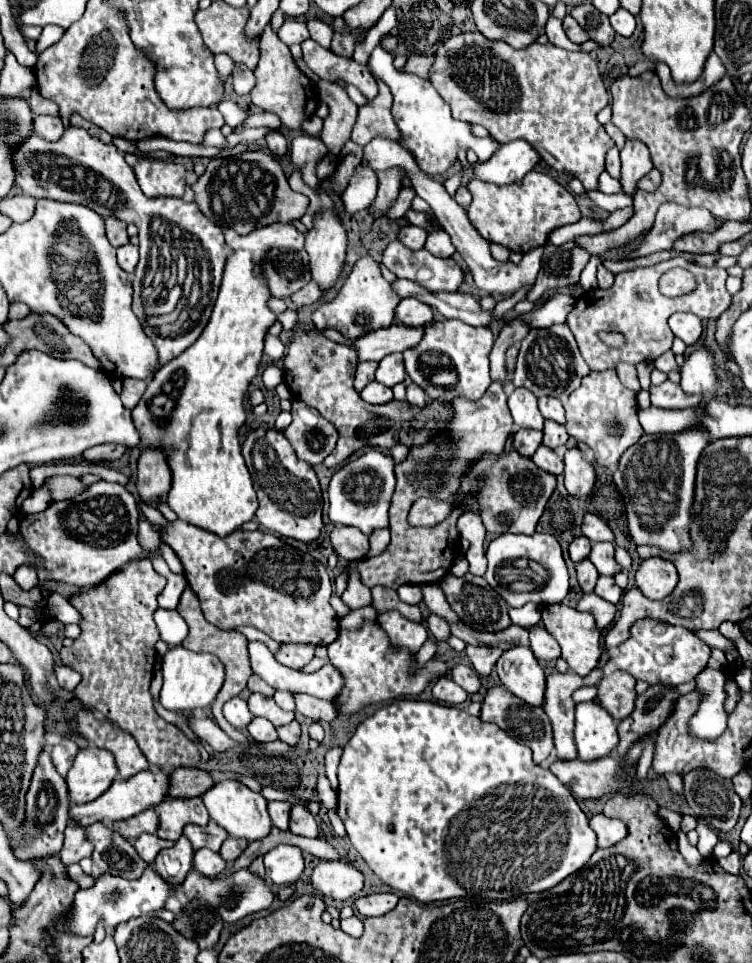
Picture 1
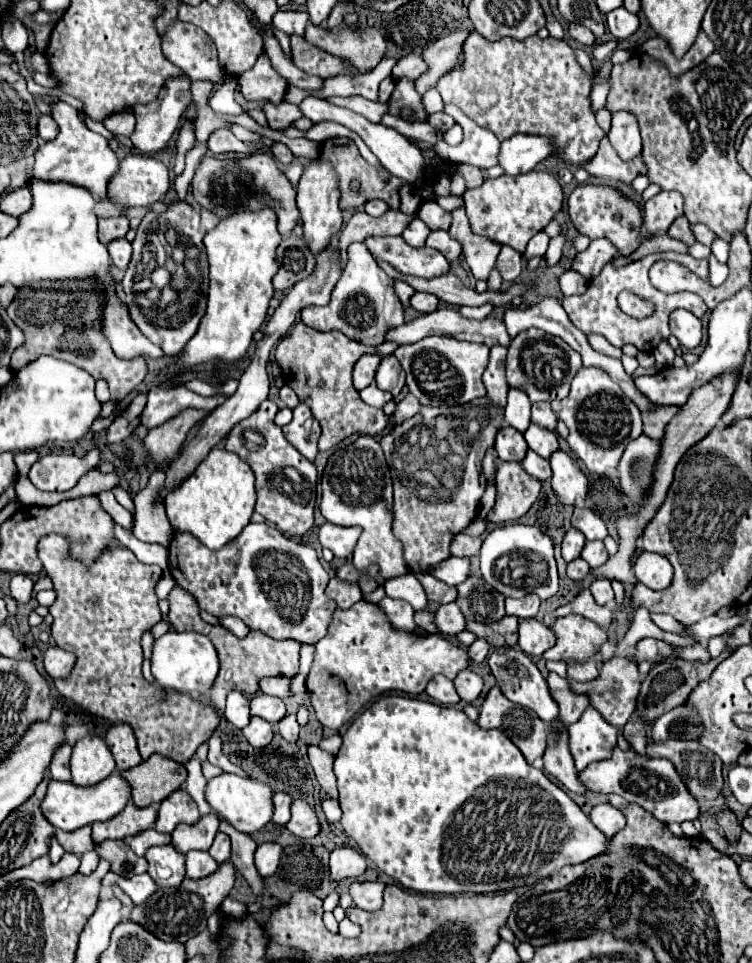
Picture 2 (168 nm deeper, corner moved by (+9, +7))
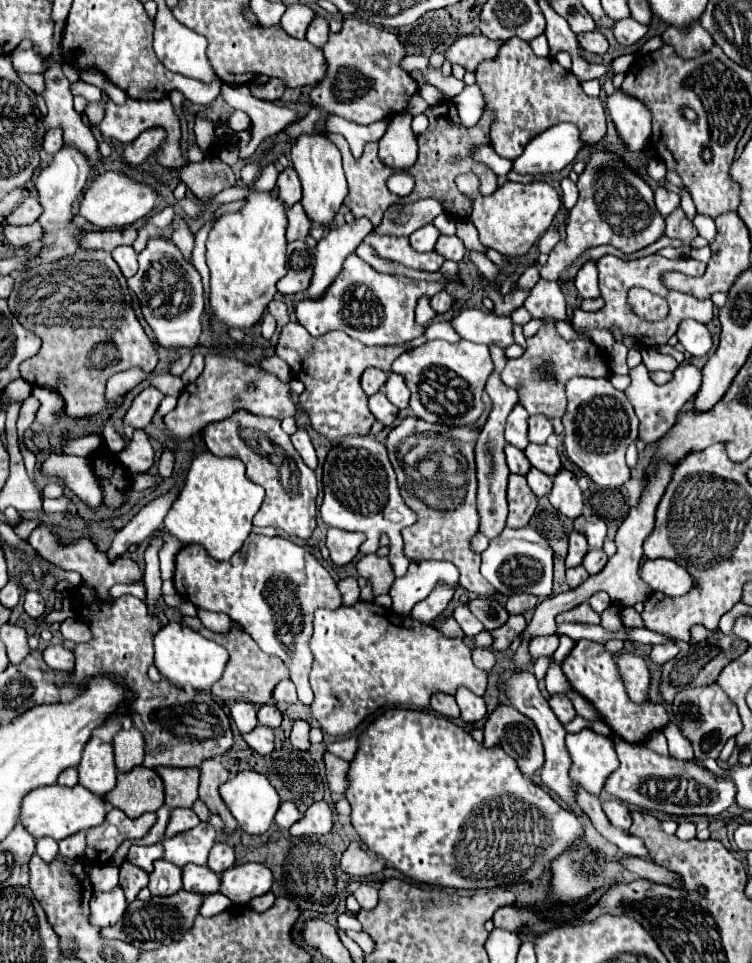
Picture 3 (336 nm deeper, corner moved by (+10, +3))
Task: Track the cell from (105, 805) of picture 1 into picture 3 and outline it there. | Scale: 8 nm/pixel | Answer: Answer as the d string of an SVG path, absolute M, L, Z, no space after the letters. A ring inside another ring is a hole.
M59 784L37 788L37 792L29 792L29 796L25 796L25 804L21 806L21 824L25 824L27 832L35 838L51 836L55 840L63 840L71 834L103 824L105 816L107 800L79 784L73 788L65 788Z

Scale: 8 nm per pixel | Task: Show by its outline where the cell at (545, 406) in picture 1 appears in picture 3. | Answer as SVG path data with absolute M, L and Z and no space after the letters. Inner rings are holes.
M535 414L529 418L529 440L537 444L545 444L545 440L553 434L553 424L547 416Z

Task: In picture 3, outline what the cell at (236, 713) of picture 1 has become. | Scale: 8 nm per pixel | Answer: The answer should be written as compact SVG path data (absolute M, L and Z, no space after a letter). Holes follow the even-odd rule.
M235 702L231 706L231 718L241 734L247 734L257 726L257 710L249 702Z

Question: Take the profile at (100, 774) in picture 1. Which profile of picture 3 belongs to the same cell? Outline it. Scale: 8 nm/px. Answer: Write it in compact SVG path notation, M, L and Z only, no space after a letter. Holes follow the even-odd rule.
M91 738L85 744L79 770L79 784L97 792L107 794L115 786L117 768L113 762L113 746L107 742L101 742L99 738Z

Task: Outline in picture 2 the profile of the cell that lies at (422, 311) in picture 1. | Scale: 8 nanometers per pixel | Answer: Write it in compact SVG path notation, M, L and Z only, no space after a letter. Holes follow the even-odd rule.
M416 292L414 296L412 296L412 308L414 310L418 310L418 312L434 312L436 308L438 308L438 296L434 296L434 294L428 294L428 292Z

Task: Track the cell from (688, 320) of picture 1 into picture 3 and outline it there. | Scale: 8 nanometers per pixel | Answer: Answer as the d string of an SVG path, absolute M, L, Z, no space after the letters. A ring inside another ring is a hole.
M681 320L677 338L691 356L703 356L711 348L711 334L709 334L707 326L703 326L695 320Z

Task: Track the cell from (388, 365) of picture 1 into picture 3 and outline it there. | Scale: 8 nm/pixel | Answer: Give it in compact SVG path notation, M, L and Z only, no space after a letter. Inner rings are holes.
M391 372L391 374L389 374L389 380L385 382L385 388L383 388L383 390L385 390L387 398L389 398L399 410L407 408L407 404L409 404L409 388L407 388L405 380L403 380L399 374Z

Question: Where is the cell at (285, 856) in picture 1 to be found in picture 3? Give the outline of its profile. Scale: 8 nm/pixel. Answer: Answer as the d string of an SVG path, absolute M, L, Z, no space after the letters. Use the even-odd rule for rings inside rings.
M249 862L223 872L221 892L235 904L247 904L251 898L265 894L271 888L273 874L265 864Z

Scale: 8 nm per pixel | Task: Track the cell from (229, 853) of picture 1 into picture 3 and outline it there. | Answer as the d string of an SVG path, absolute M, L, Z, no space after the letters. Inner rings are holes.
M217 842L217 844L211 848L211 852L209 852L209 862L207 862L207 866L209 866L213 872L221 874L221 872L225 872L227 868L231 868L233 862L235 862L233 848L231 848L229 844L225 844L225 842Z

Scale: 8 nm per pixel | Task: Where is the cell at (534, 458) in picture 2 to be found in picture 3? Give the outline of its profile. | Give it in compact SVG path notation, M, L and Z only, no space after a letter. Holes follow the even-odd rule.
M529 468L527 472L527 482L531 486L531 490L535 492L535 496L545 496L551 492L551 476L547 476L545 472L537 470L537 468Z

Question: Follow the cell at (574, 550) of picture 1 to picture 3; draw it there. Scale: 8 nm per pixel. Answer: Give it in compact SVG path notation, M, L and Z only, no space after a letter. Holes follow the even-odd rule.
M571 532L571 536L569 536L569 554L565 558L567 568L579 566L581 560L583 560L583 556L587 554L587 550L589 550L589 546L587 546L585 536L579 534L579 532Z

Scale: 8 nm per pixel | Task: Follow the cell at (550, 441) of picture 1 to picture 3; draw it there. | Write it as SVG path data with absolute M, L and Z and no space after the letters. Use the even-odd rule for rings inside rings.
M531 442L531 444L525 448L525 456L529 458L529 462L531 462L537 470L541 470L541 472L545 472L545 474L549 474L549 476L553 476L553 474L557 472L557 468L561 468L559 454L557 454L557 450L551 448L549 444L533 444L533 442Z

